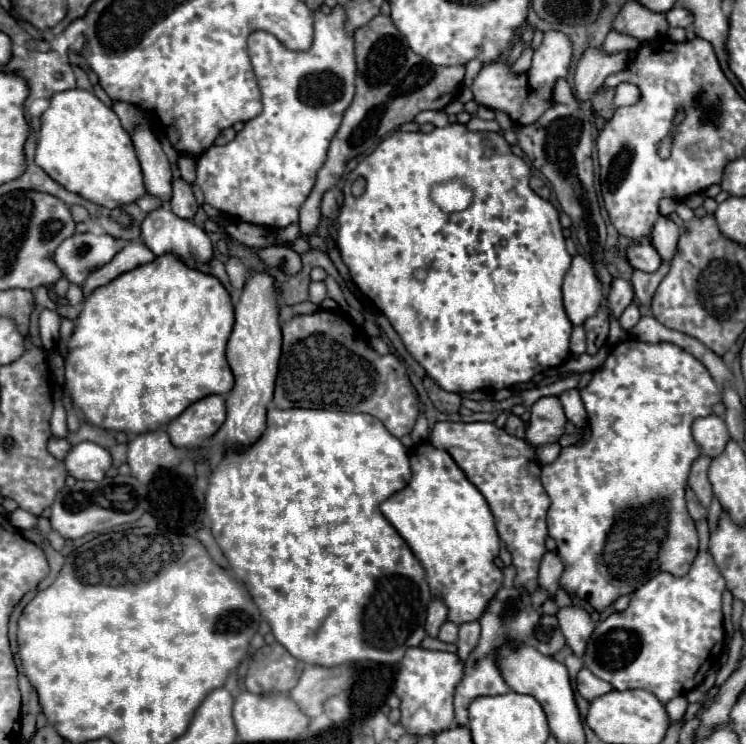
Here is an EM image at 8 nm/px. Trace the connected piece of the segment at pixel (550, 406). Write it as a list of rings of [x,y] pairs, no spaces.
[[[541,397],[531,407],[531,419],[525,431],[525,441],[533,447],[543,447],[549,443],[557,443],[565,433],[567,417],[557,397]]]

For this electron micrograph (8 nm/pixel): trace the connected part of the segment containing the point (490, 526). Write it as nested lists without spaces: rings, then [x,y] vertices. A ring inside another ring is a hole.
[[[419,443],[409,453],[411,461],[411,481],[405,489],[393,493],[387,501],[381,503],[381,513],[385,519],[399,531],[399,535],[407,541],[415,557],[423,563],[423,569],[427,573],[429,589],[435,597],[441,597],[449,607],[449,621],[461,625],[467,621],[477,621],[487,607],[489,599],[501,589],[503,573],[495,565],[495,557],[499,555],[499,535],[493,523],[493,515],[489,511],[489,505],[485,497],[469,483],[465,473],[457,467],[457,463],[451,459],[451,455],[443,449],[433,447],[431,443]]]

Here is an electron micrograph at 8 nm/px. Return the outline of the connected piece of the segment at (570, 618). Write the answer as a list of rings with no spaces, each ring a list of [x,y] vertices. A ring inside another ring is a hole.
[[[571,605],[571,607],[559,609],[557,619],[559,619],[559,627],[563,631],[563,637],[567,641],[567,647],[571,647],[571,651],[577,657],[583,657],[585,645],[587,645],[593,629],[595,629],[589,613],[581,607]]]

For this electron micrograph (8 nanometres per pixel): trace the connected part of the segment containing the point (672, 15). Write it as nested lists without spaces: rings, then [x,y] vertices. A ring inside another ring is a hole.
[[[675,5],[671,11],[667,11],[665,19],[671,27],[689,27],[693,23],[693,15],[681,5]]]

